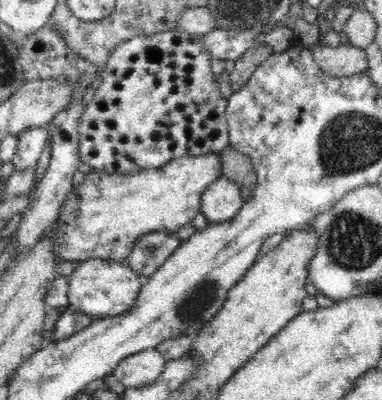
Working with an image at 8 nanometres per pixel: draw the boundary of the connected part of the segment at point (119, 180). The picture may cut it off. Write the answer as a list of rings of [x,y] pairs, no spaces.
[[[209,152],[172,159],[158,169],[128,174],[94,171],[75,193],[68,192],[55,222],[58,259],[84,261],[101,258],[125,262],[134,244],[152,231],[174,231],[200,213],[204,190],[216,182],[222,171],[222,154]]]

